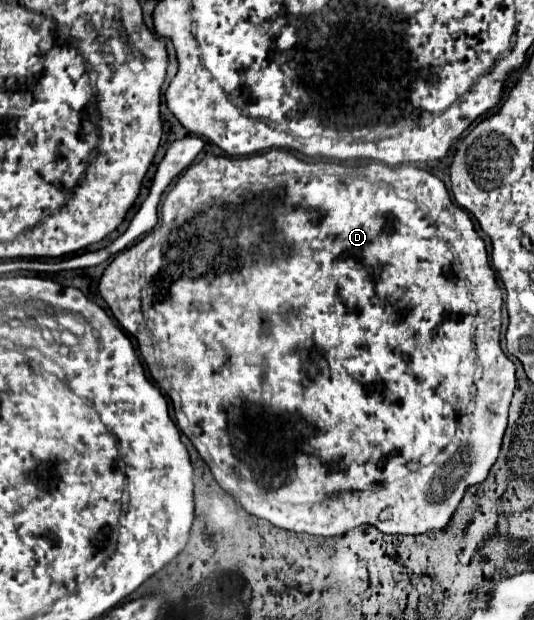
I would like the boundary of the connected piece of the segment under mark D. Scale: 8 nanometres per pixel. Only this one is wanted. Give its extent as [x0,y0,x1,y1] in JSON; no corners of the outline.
[98,149,516,537]

